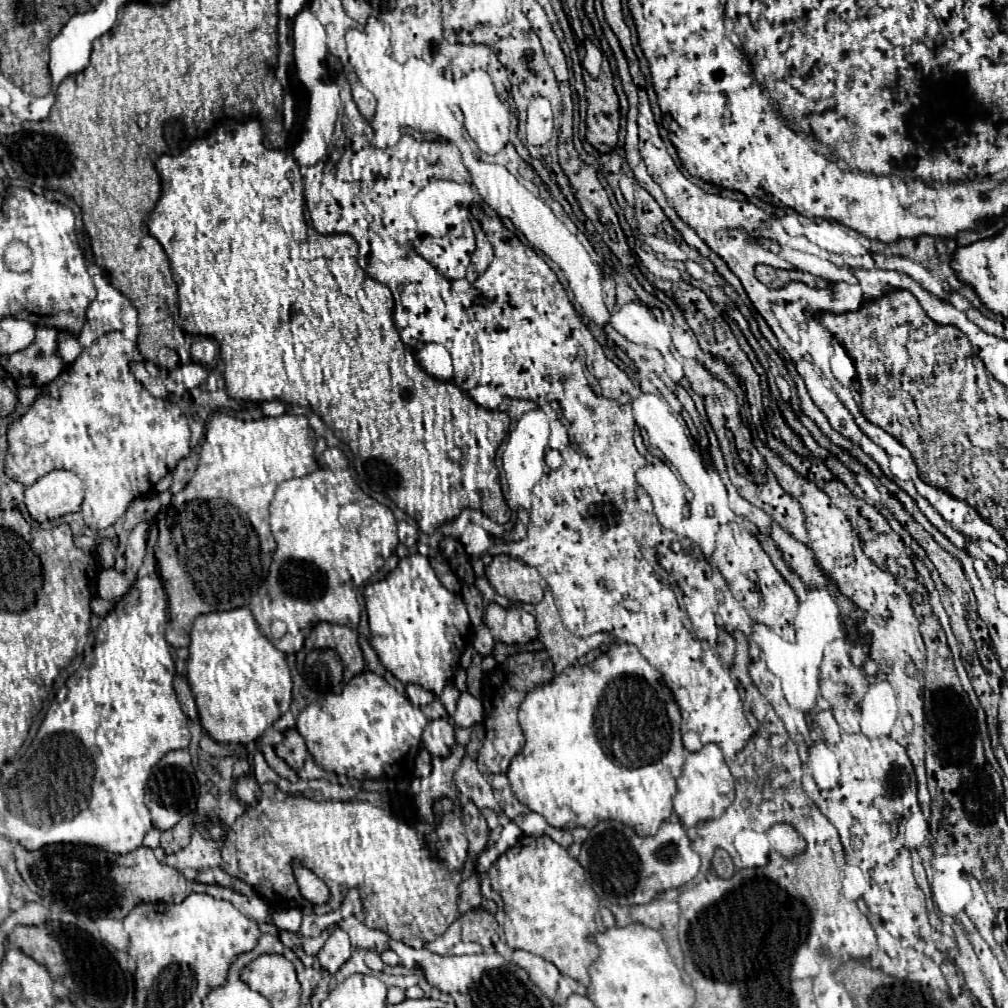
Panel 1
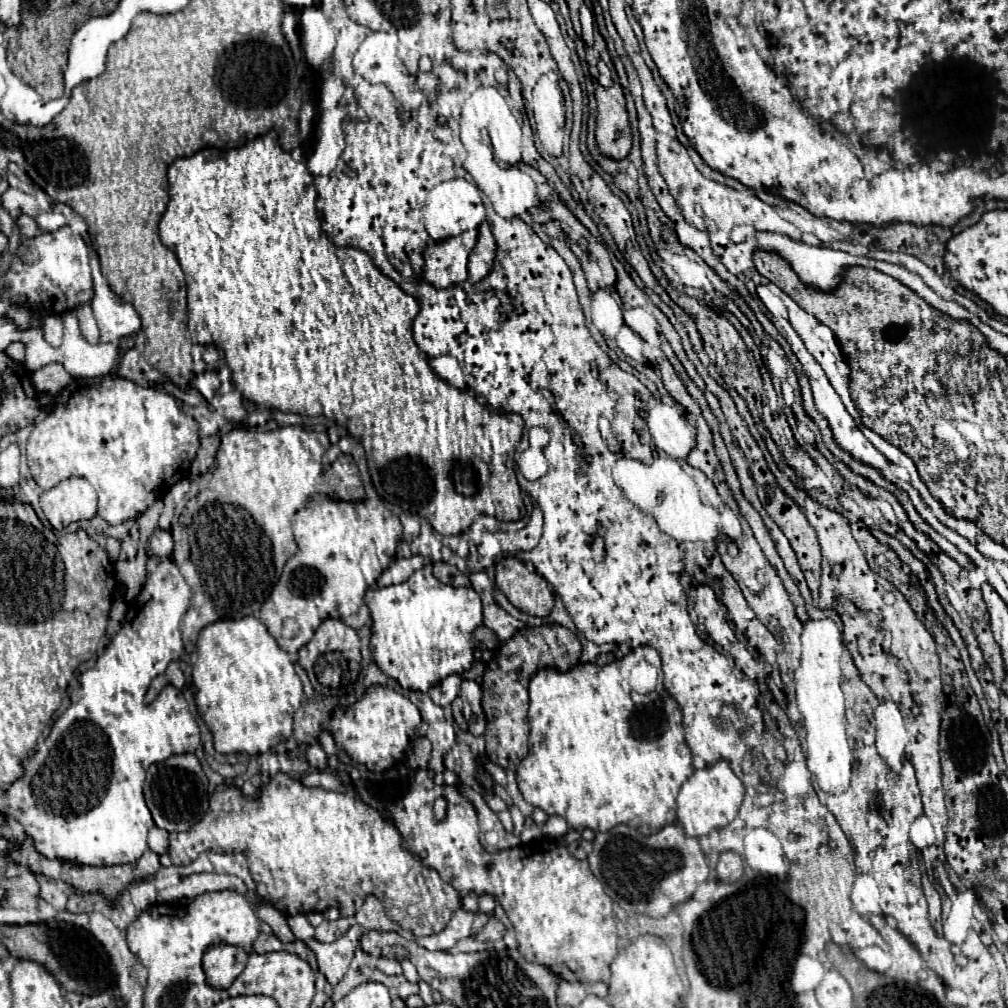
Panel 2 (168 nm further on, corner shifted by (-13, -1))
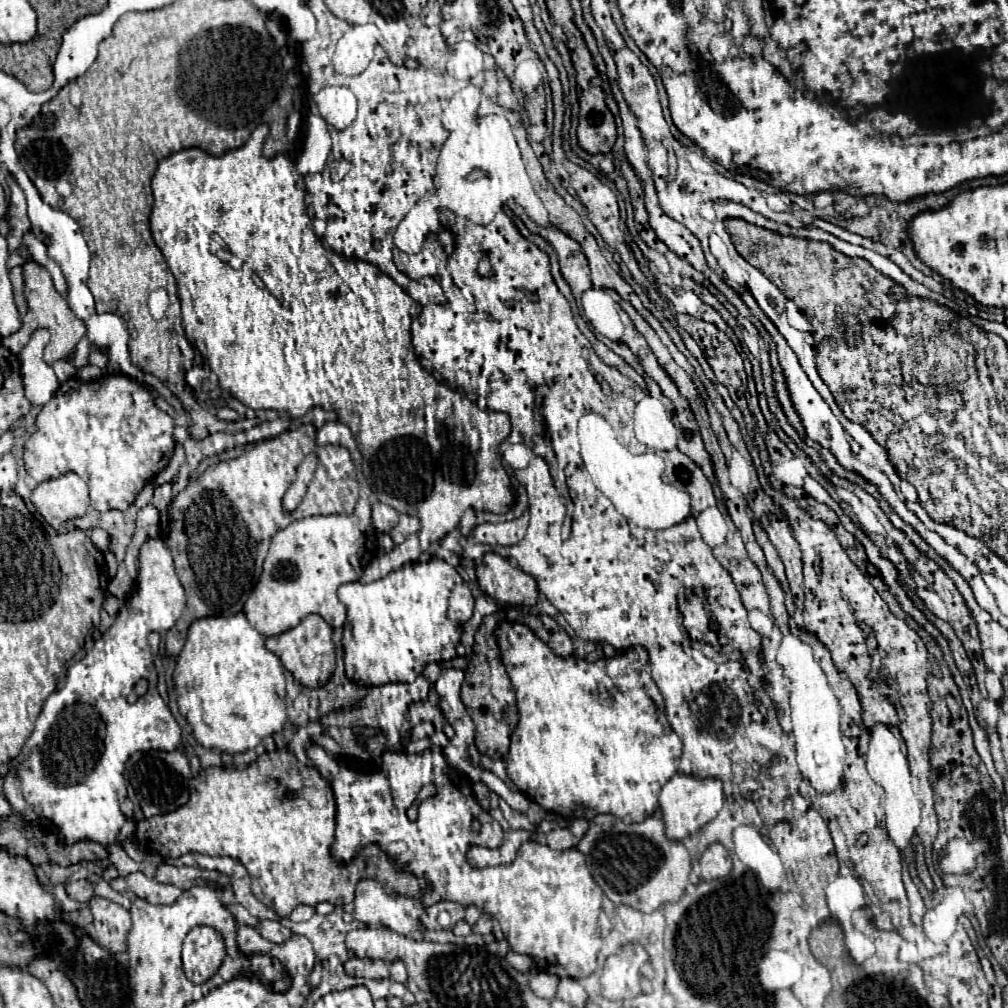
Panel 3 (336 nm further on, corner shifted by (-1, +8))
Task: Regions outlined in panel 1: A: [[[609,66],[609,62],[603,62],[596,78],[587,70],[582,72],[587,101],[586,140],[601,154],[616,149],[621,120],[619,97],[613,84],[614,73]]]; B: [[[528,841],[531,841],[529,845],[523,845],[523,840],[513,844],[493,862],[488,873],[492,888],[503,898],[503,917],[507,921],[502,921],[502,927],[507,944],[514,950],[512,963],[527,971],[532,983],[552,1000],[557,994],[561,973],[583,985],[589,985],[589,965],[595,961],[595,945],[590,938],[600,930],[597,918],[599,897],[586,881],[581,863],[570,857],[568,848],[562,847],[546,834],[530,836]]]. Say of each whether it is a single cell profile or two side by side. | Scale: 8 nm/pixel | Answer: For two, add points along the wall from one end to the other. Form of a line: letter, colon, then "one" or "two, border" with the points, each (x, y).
A: one
B: two, border (513, 949), (521, 948), (539, 954), (550, 961), (561, 972)

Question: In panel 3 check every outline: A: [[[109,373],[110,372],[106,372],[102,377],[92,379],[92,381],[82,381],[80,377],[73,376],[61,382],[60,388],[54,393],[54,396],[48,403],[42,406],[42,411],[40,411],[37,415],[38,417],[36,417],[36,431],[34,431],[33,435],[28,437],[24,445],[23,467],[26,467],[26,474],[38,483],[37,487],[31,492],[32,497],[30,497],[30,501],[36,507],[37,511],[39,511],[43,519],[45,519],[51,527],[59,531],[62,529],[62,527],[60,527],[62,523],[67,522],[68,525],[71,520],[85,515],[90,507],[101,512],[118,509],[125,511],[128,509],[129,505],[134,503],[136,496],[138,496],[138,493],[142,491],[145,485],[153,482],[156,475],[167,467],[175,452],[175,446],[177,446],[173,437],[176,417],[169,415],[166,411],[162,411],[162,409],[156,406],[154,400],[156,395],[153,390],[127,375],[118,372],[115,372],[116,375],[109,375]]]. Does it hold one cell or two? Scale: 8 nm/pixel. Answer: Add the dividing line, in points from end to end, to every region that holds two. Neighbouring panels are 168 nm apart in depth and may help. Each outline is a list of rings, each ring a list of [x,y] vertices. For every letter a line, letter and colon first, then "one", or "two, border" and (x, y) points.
A: two, border (38, 484), (60, 473), (73, 471), (87, 486), (90, 506)

